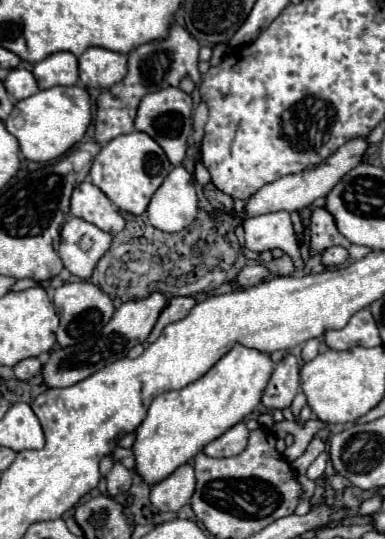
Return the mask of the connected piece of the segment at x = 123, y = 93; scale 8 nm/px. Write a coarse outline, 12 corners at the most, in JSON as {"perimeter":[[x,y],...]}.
{"perimeter":[[176,23],[136,47],[98,97],[96,141],[132,133],[146,93],[200,81],[198,41]]}

